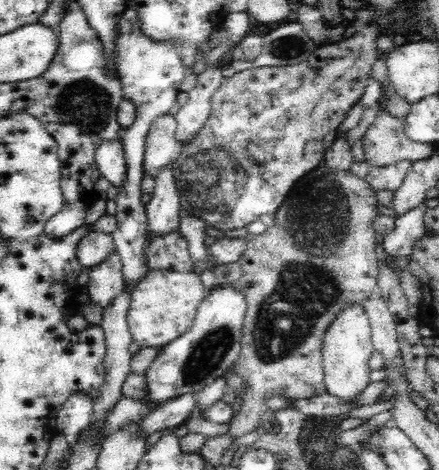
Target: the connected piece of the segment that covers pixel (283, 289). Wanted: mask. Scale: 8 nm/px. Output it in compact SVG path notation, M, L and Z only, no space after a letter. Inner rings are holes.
M322 163L294 183L274 214L274 225L248 241L239 261L212 269L219 286L234 286L243 293L247 302L246 318L242 323L241 355L234 365L234 371L246 381L247 387L240 394L240 409L228 421L227 434L230 437L238 438L250 431L261 430L262 415L269 410L264 396L281 396L296 401L327 392L321 350L326 329L346 307L361 304L377 292L376 248L379 244L372 225L372 219L379 215L376 192L366 179L355 173L328 168Z

